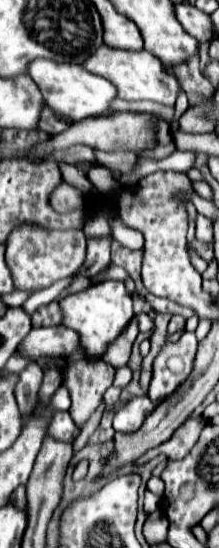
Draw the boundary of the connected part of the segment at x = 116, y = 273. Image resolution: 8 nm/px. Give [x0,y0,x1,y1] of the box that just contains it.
[91,265,128,284]

